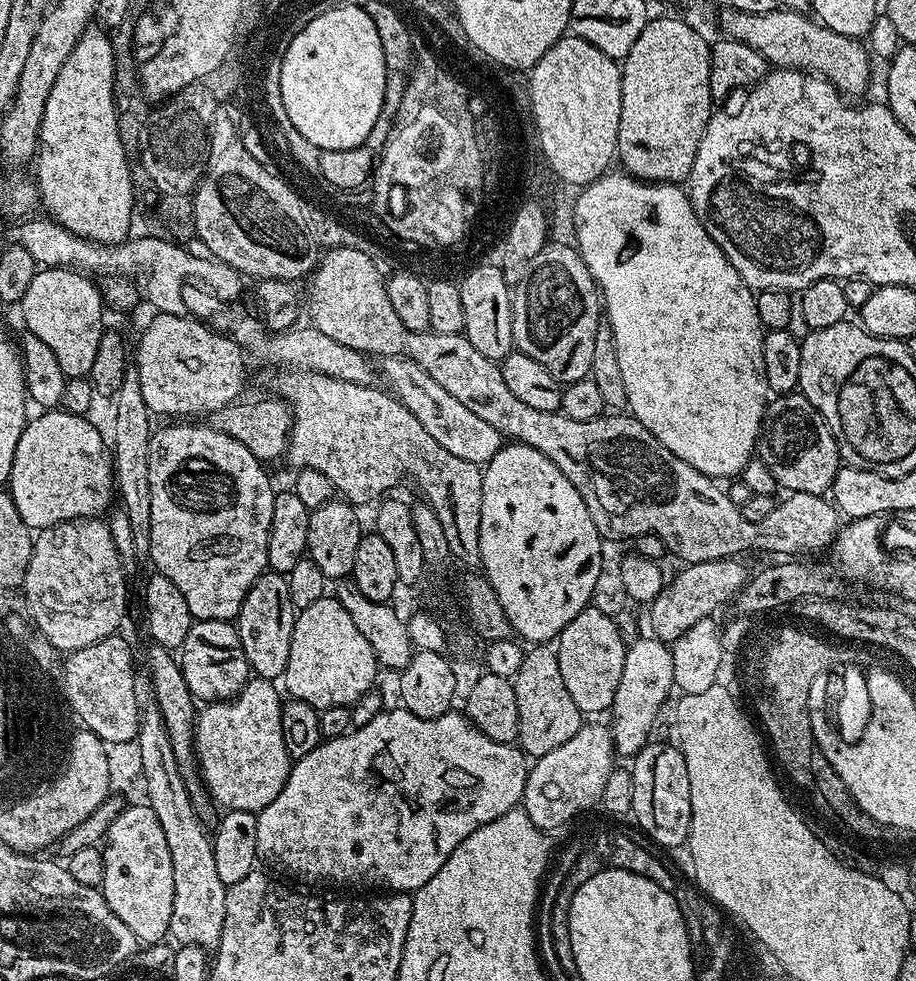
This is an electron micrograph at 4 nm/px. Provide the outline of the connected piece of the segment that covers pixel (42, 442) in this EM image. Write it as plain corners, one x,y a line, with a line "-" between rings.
44,410
39,414
41,416
33,415
31,419
25,423
24,433
22,434
22,438
18,438
18,446
16,447
14,462
12,463
10,495
14,498
14,506
18,506
18,514
22,514
22,522
26,522
26,526
30,529
43,530
46,528
53,528
55,524
60,523
62,520
103,517
105,513
113,507
113,505
111,506
112,500
114,504
114,461
110,451
110,444
106,439
105,433
103,436
103,434
91,424
91,419
83,416
75,416
63,410

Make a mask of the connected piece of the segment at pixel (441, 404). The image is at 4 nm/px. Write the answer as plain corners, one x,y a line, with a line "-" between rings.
388,356
381,361
381,364
391,393
403,402
418,422
422,423
434,442
445,447
454,457
483,466
497,453
498,449
503,447
504,437
494,429
494,426
483,421
475,413
471,413
458,398
447,393
413,360
402,356

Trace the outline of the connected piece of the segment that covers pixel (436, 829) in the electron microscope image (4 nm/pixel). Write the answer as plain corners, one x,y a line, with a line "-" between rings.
403,706
395,707
378,713
370,718
370,722
366,722
366,726
353,728
342,738
324,740
314,750
310,750
310,754
293,763
286,782
280,785
278,798
274,798
274,802
262,809
256,818
256,855
261,861
269,860
270,863
285,868
292,876
317,880
320,884
377,884
380,887
377,889
380,890
412,894
416,889
426,886
426,882
430,882
430,878
434,878
434,874
442,870
446,858
450,858
450,854
454,854
457,846
470,838
474,830
494,822
494,818
502,818
502,814
523,801
530,760
516,744
503,744
494,742
494,738
486,738
486,734
479,732
463,711
453,710
438,718
418,718

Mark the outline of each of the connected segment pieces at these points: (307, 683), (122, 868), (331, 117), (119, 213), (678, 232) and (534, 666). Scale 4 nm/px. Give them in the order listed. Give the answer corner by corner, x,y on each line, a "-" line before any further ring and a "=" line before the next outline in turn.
325,594
318,602
297,611
294,634
290,638
290,658
286,658
282,677
283,691
291,699
306,702
317,710
351,706
362,694
373,691
376,672
378,665
370,642
354,626
350,614
335,595
=
147,802
121,807
118,818
110,822
108,835
102,841
104,853
104,882
102,891
110,910
130,926
141,945
161,943
169,935
170,914
174,910
174,869
170,866
170,846
166,846
166,833
158,822
158,814
=
359,3
344,4
341,8
332,6
322,14
318,14
309,25
307,25
289,43
289,48
285,50
285,58
281,66
281,92
282,102
285,103
286,114
289,115
290,122
298,130
302,138
308,139
317,148
326,150
350,150
363,144
374,127
374,122
378,119
379,111
382,110
384,101
384,91
386,90
386,62
382,58
382,42
378,42
378,30
374,30
374,22
370,22
370,14
=
89,26
82,38
78,38
74,50
70,50
70,58
66,58
66,66
62,66
58,78
54,78
54,90
50,90
42,114
40,143
34,157
34,183
39,203
48,211
45,213
63,228
99,244
120,244
129,239
131,233
128,231
132,228
134,191
116,121
118,103
112,93
118,87
112,49
114,40
107,35
111,36
103,27
=
612,170
599,176
592,184
581,187
580,196
573,208
573,226
575,228
574,244
584,257
590,274
600,285
602,308
606,313
606,321
613,328
614,346
617,347
619,369
626,384
627,407
631,415
636,417
670,454
682,458
694,470
713,478
728,476
736,478
743,473
749,460
753,459
758,448
760,428
764,424
764,412
770,403
770,393
766,382
766,361
762,359
762,342
766,329
758,318
756,292
745,282
742,274
734,270
734,266
722,254
722,246
706,234
706,226
694,214
694,206
688,200
687,191
680,184
650,184
629,176
623,170
=
529,647
522,658
522,666
518,666
511,682
514,698
518,698
518,744
529,757
550,754
550,750
555,750
557,746
562,746
562,742
578,734
582,713
566,690
555,647

